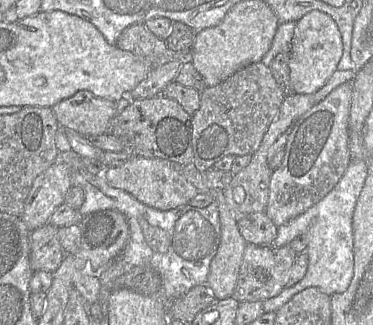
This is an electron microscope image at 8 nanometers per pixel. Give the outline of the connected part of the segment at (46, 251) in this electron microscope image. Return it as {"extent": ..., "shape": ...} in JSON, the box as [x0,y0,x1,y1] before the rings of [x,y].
{"extent":[30,222,64,272],"shape":[[[49,222],[32,231],[30,245],[30,266],[33,272],[55,272],[64,258],[58,238],[58,227]]]}

